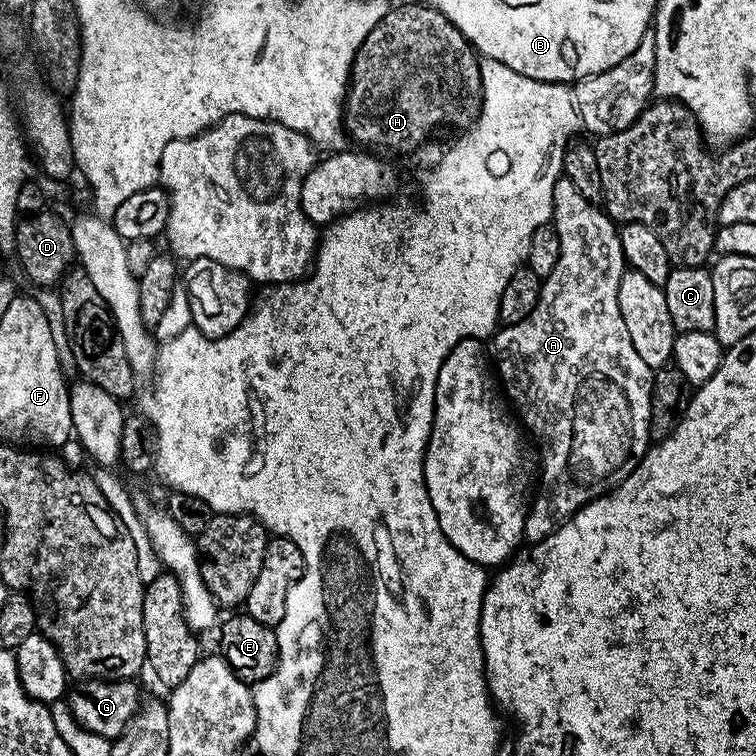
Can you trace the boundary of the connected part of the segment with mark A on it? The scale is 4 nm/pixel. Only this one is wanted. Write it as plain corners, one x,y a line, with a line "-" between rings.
565,178
557,180
554,186
551,223
555,227
562,246
558,266
554,266
554,270
549,276
543,277
540,285
540,297
531,314
522,322
501,327
491,341
493,344
490,344
491,351
494,353
494,368
498,373
499,383
506,393
511,407
518,413
523,427
527,429
531,439
538,445
538,452
542,457
542,471
538,476
539,488
531,501
526,526
524,527
524,540
528,542
545,540
551,532
556,531
560,525
565,524
569,518
574,516
579,508
586,507
590,501
597,500
599,496
606,496
613,488
617,488
634,471
640,459
644,457
644,453
648,451
650,429
652,427
652,378
654,370
650,366
646,366
646,362
642,362
641,356
638,355
638,350
634,350
634,342
630,342
630,334
626,331
626,322
622,322
622,310
618,306
618,290
626,271
626,261
622,254
617,225
601,205
591,204
578,192
574,183

